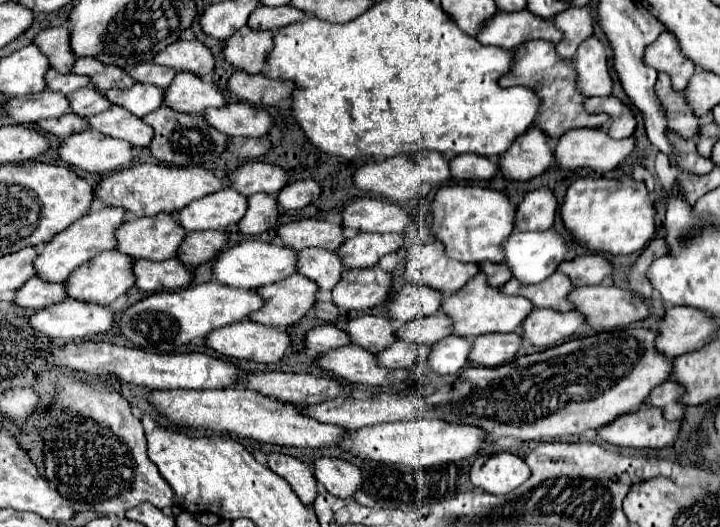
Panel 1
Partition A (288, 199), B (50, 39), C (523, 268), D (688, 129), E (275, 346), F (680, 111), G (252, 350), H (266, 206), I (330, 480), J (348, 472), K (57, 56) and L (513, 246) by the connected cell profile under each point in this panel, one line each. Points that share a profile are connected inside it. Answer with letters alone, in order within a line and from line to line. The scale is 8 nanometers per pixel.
A
B K
C L
D F
E G
H
I J

